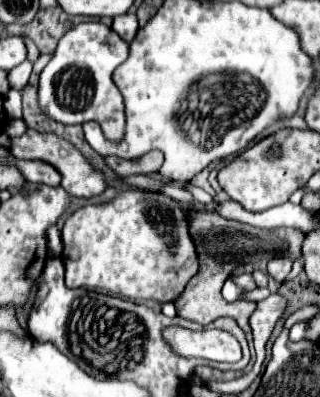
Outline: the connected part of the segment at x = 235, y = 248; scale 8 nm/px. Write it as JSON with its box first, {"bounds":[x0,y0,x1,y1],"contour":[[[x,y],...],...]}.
{"bounds":[173,212,303,369],"contour":[[[199,212],[195,218],[189,218],[191,222],[191,236],[195,238],[197,254],[199,254],[199,272],[191,278],[191,282],[185,286],[183,294],[173,302],[177,308],[177,314],[185,320],[197,322],[197,324],[209,324],[219,316],[231,316],[237,320],[241,330],[245,332],[251,352],[251,359],[246,368],[252,369],[256,354],[253,345],[251,326],[249,326],[249,316],[255,310],[255,302],[225,302],[219,300],[219,288],[223,282],[229,278],[229,274],[239,266],[243,260],[241,258],[267,258],[267,256],[289,256],[289,258],[299,258],[301,256],[301,244],[303,244],[303,232],[295,228],[277,228],[277,230],[261,230],[253,228],[249,224],[239,224],[235,220],[223,218],[215,212]]]}

